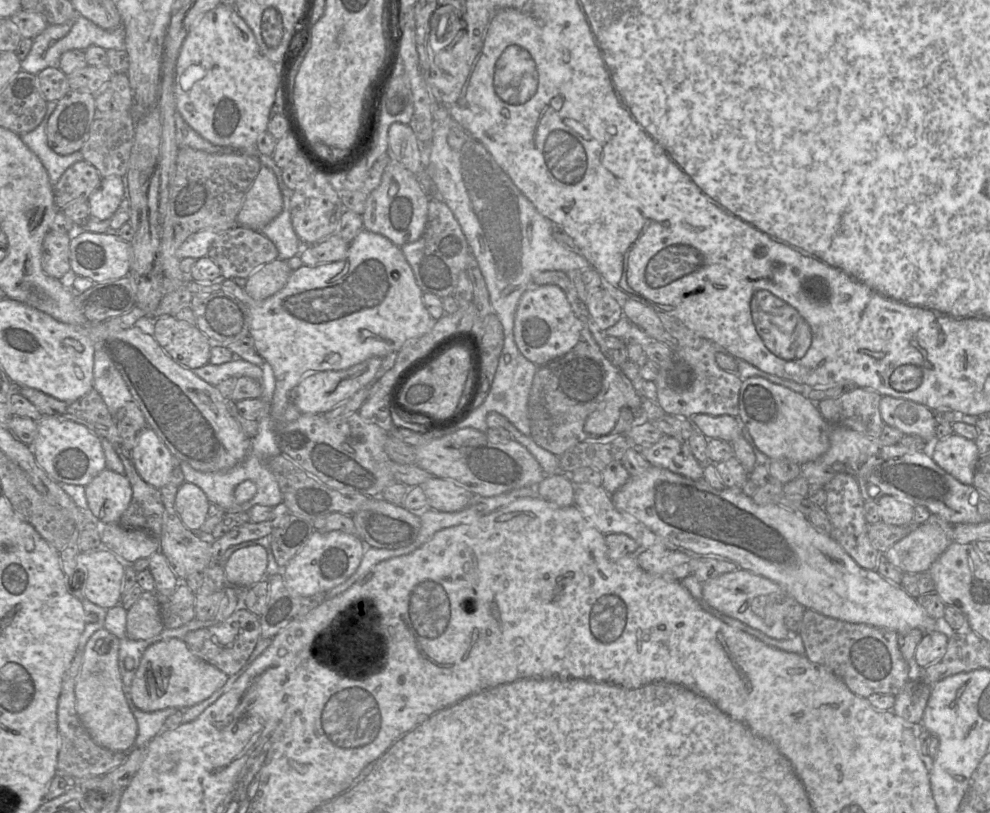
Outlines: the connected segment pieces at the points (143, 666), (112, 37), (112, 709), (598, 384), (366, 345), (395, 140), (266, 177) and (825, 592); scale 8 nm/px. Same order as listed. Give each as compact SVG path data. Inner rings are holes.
M170 638L149 646L140 661L130 692L134 705L143 712L165 708L187 709L223 687L228 675L195 656L183 640Z
M76 15L69 22L61 25L48 25L41 34L33 39L29 54L21 61L21 70L37 75L47 67L58 68L63 53L72 49L85 50L90 46L98 46L105 50L125 49L124 27L105 30L81 15Z
M104 628L90 637L84 649L75 696L78 717L92 739L108 750L127 753L134 747L138 725L123 691L119 648L119 639Z
M581 340L565 355L549 363L539 366L534 375L528 399L528 417L530 421L530 437L541 448L556 456L575 445L591 438L604 438L626 435L636 424L635 414L631 409L621 409L615 427L608 435L590 435L584 431L587 417L603 402L605 395L611 391L611 376L620 375L620 367L616 367L607 356L595 351L584 340Z
M366 229L355 237L349 245L346 258L329 263L322 263L316 266L302 265L298 269L292 271L288 281L283 289L274 295L262 301L256 301L249 296L246 290L238 286L233 279L224 279L222 281L222 288L226 293L231 293L236 298L244 302L250 312L250 336L254 340L257 352L264 358L265 362L273 367L276 377L276 388L274 391L272 403L270 404L270 415L275 421L283 421L284 413L291 402L294 402L294 392L300 381L309 373L320 371L341 371L346 370L354 365L357 365L370 357L383 358L391 352L398 352L404 343L410 339L420 338L427 334L433 328L436 320L434 320L429 312L426 310L422 295L423 291L419 288L413 270L406 260L401 248L392 243L388 238L370 232Z
M392 123L388 130L388 143L394 159L402 163L410 172L416 174L424 168L419 141L409 125Z
M261 165L237 215L237 225L255 231L275 219L283 209L283 196L274 172Z
M650 466L645 472L630 476L628 481L611 494L617 510L643 523L652 532L680 549L692 551L693 559L721 558L734 562L739 569L747 570L778 583L806 609L850 623L890 629L897 633L919 629L924 634L943 629L942 620L931 618L917 600L902 586L882 577L876 570L859 566L829 535L819 532L804 515L777 503L758 505L742 490L718 490L702 478L691 480L667 469Z

